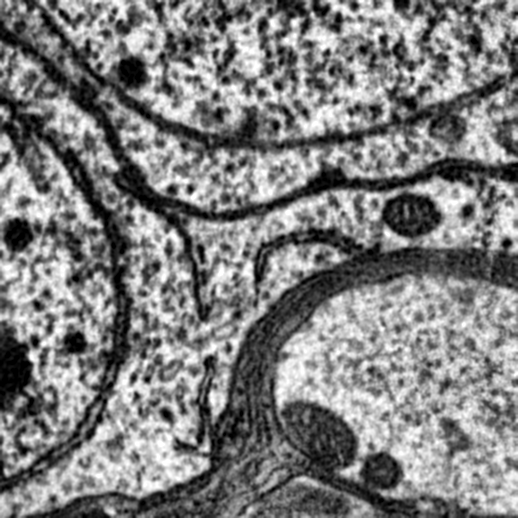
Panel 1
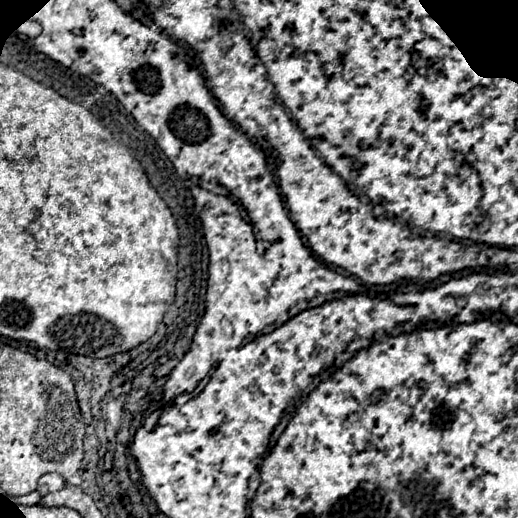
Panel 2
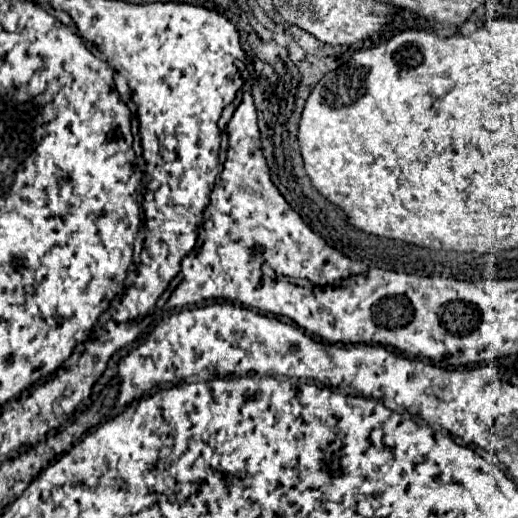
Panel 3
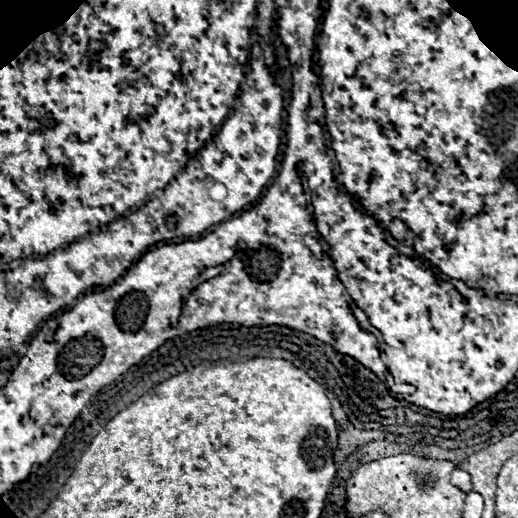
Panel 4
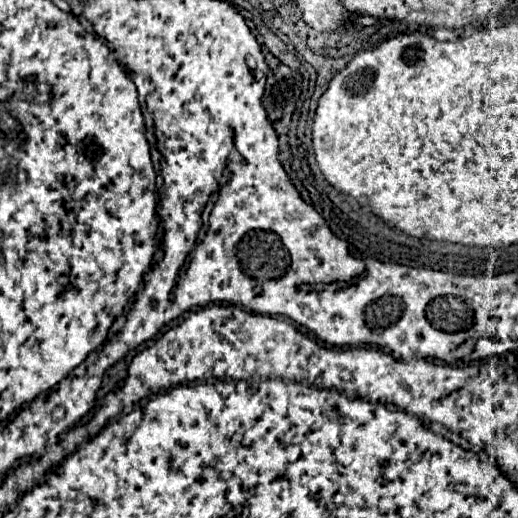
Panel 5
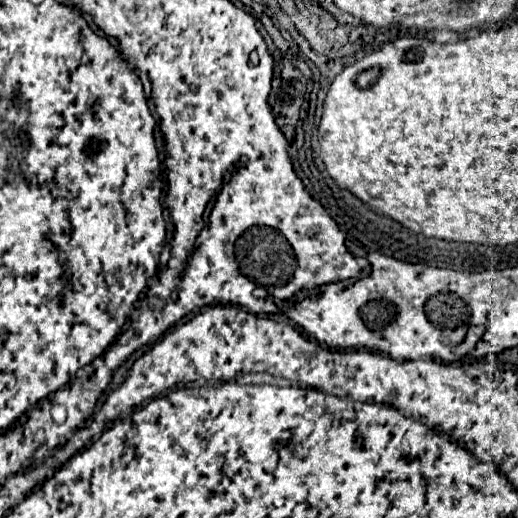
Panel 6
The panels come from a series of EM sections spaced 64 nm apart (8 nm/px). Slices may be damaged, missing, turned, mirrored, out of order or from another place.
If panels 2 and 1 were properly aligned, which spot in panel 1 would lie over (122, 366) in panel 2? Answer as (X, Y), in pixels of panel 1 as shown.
(275, 432)

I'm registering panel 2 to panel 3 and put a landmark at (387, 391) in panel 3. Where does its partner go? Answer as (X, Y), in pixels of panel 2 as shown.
(251, 75)

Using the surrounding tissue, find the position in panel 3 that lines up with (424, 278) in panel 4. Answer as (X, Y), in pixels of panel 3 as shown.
(155, 130)

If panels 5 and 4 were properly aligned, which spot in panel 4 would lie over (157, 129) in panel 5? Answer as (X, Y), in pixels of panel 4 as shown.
(423, 280)

